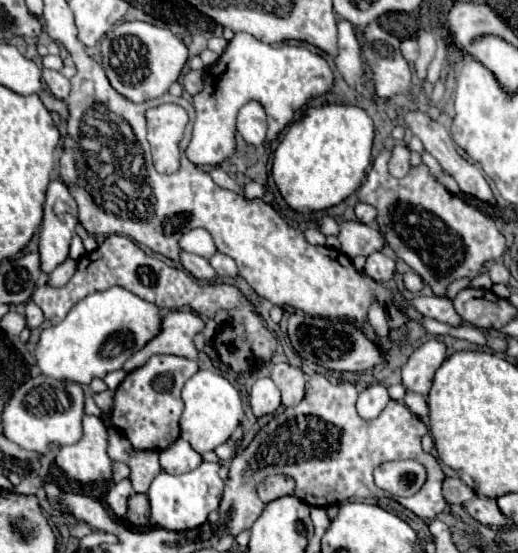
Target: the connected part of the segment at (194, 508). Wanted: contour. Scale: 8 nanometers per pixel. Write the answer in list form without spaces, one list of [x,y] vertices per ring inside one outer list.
[[[202,462],[198,468],[192,472],[180,474],[180,476],[170,476],[166,472],[160,472],[150,490],[148,490],[148,500],[152,508],[152,520],[166,530],[174,532],[184,532],[202,526],[208,520],[208,514],[212,510],[218,510],[220,498],[222,498],[222,478],[218,476],[220,464],[214,462]]]

